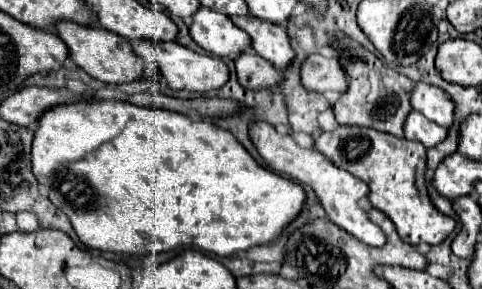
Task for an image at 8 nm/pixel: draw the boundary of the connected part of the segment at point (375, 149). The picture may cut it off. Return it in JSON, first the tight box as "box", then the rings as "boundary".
{"box":[315,126,457,244],"boundary":[[[339,126],[335,132],[321,132],[321,136],[315,140],[315,146],[321,154],[325,154],[335,166],[345,168],[355,178],[361,178],[369,186],[369,200],[375,208],[385,212],[397,226],[397,232],[403,242],[407,244],[441,244],[457,226],[457,222],[445,214],[441,214],[427,192],[427,180],[425,180],[425,146],[415,140],[407,138],[395,138],[387,132],[377,132],[371,128],[359,128],[359,126]]]}

